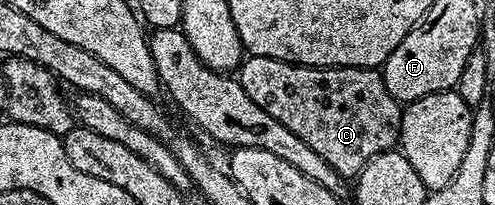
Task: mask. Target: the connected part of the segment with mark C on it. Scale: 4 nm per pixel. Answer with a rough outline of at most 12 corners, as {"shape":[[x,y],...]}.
{"shape":[[249,56],[241,87],[356,179],[401,136],[376,69]]}

